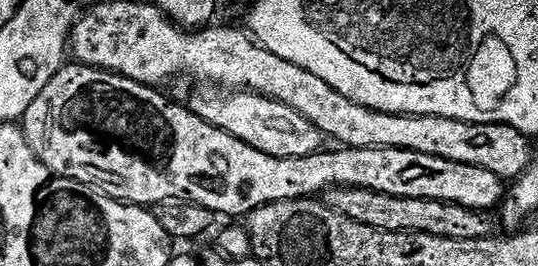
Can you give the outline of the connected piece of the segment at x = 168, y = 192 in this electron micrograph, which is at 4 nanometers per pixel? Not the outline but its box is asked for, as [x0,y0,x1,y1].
[23,64,507,216]

